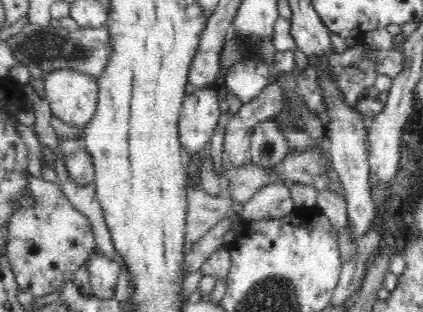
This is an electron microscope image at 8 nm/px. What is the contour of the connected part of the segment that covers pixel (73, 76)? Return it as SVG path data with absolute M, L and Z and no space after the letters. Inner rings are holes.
M70 69L55 70L44 75L45 98L49 101L53 119L62 120L66 125L84 128L94 117L97 109L99 87L95 77Z

